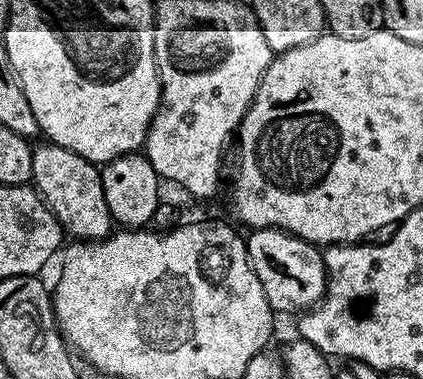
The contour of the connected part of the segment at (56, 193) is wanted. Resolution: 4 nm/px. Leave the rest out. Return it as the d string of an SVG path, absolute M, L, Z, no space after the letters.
M52 142L37 144L33 149L33 178L36 191L55 214L62 229L77 242L103 240L110 235L115 221L109 215L107 198L103 198L103 182L98 165L87 158Z

